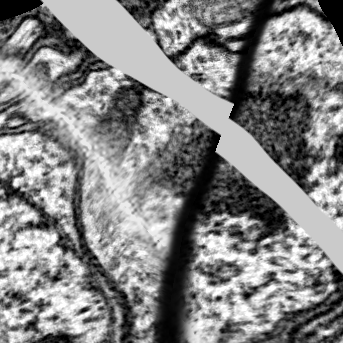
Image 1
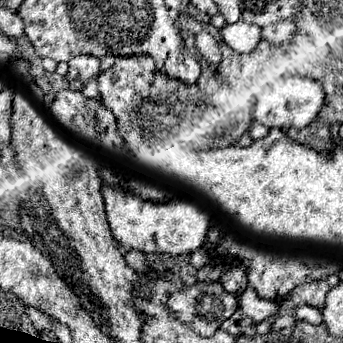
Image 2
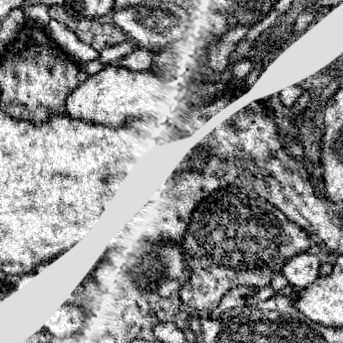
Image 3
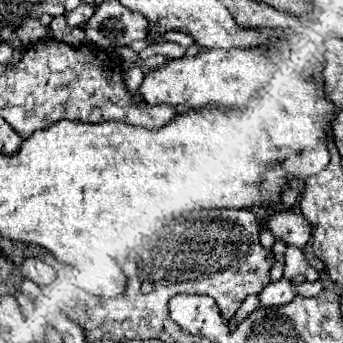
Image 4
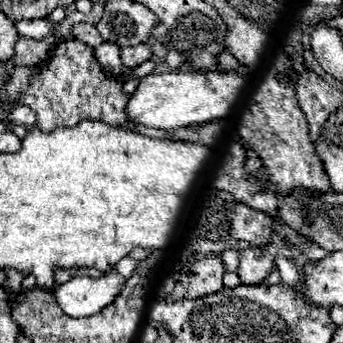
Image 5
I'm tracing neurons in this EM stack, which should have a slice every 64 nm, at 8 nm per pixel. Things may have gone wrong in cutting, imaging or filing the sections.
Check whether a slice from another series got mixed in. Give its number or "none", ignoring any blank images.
1

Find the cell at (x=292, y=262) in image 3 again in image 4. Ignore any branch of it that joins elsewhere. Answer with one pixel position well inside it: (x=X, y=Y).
(x=277, y=293)

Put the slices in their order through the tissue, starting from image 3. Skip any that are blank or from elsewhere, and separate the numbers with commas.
3, 5, 2, 4

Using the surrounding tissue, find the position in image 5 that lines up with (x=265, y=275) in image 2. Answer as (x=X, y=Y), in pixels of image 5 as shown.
(x=80, y=61)

